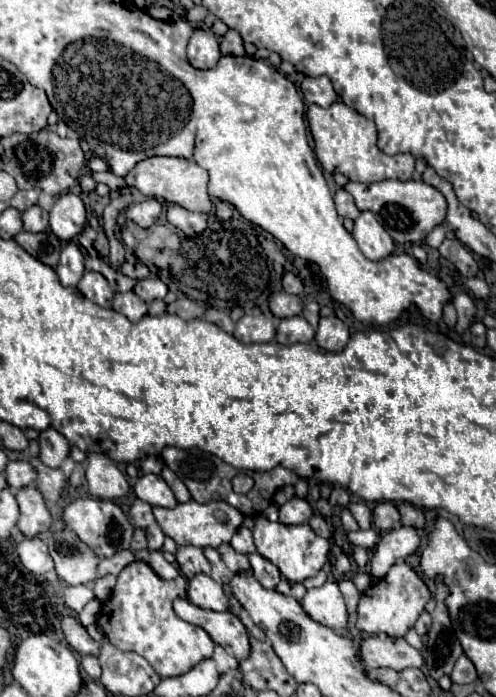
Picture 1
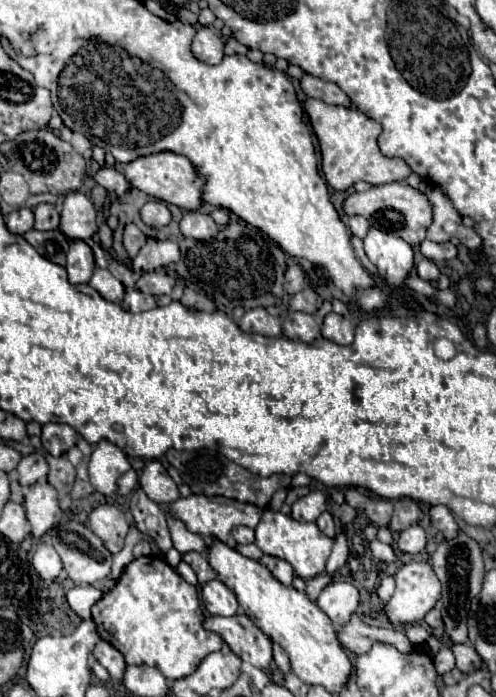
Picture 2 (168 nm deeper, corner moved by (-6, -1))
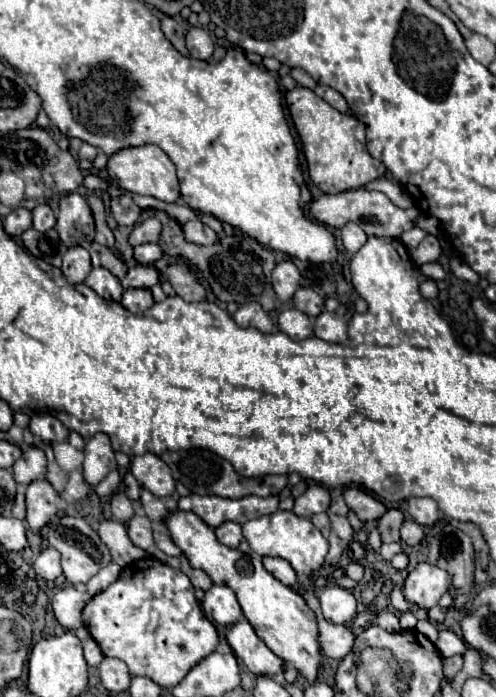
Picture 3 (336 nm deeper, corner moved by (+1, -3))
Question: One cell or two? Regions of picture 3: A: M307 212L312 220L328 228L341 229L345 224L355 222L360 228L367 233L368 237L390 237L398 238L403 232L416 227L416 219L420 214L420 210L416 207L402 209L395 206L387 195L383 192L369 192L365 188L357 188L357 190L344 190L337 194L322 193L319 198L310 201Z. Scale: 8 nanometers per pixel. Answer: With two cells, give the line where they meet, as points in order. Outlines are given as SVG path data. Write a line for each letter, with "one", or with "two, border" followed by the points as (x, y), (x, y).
A: one

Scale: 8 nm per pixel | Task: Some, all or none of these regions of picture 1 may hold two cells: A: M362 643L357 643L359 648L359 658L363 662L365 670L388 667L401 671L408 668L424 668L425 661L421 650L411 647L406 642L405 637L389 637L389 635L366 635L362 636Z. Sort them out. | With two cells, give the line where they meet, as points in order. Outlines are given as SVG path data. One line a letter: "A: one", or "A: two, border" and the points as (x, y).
A: one

